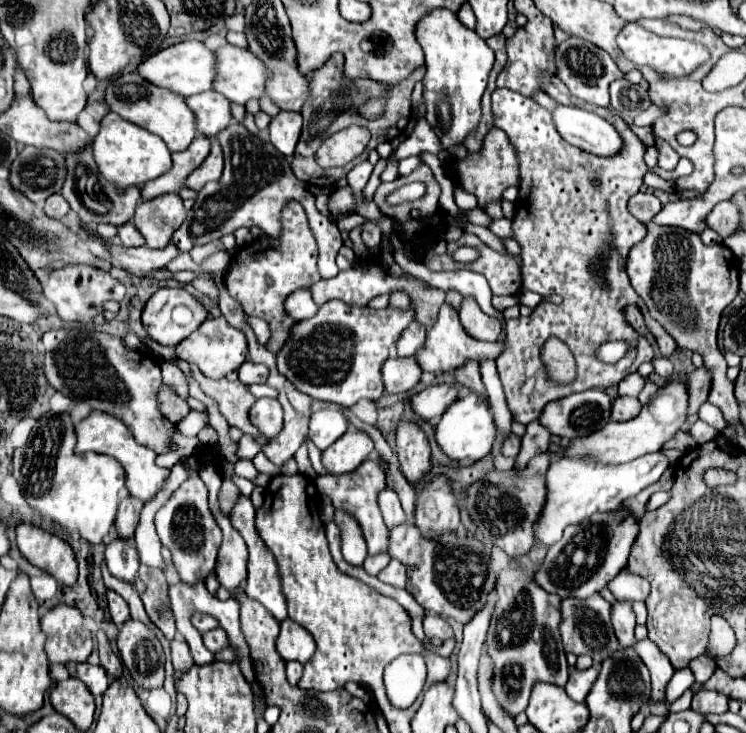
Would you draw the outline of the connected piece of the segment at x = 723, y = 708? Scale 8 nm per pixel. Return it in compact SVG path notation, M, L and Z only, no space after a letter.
M701 688L693 696L693 710L699 714L723 714L727 712L727 702L729 698L717 690L705 690Z

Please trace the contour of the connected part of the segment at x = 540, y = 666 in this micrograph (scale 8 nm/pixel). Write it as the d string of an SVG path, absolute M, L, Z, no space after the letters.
M509 564L497 578L497 604L487 632L487 654L493 660L491 688L509 716L517 716L529 704L535 682L551 682L565 686L569 664L559 636L559 596L553 596L535 584L533 574L527 574L521 564Z

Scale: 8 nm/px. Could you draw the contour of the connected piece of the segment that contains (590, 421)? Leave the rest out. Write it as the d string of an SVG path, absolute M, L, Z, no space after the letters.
M583 390L543 408L539 422L559 438L575 440L597 432L611 420L611 400L603 390Z

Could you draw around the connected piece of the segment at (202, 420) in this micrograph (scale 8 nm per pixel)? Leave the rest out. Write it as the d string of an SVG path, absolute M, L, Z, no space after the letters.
M189 412L189 416L179 424L179 430L185 434L185 436L197 436L203 428L209 426L209 414L207 412Z

